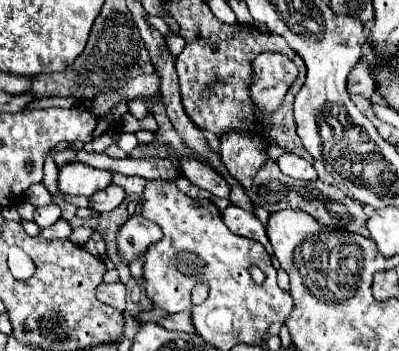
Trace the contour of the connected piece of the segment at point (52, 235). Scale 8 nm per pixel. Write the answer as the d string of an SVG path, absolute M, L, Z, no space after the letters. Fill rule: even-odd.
M58 219L54 225L50 225L50 227L46 227L46 229L40 229L40 235L44 237L44 239L68 239L68 235L72 233L72 229L70 229L70 225L68 225L68 221L64 221L64 219Z

